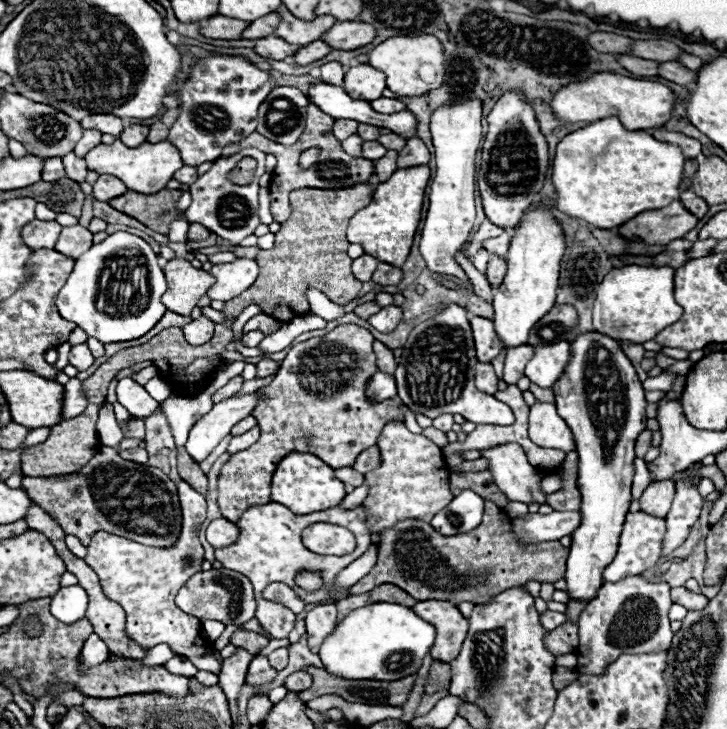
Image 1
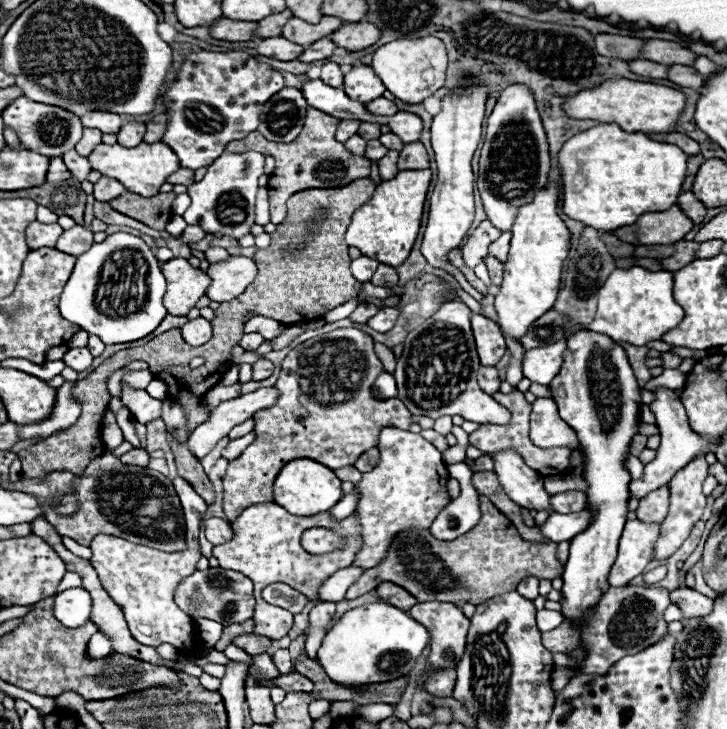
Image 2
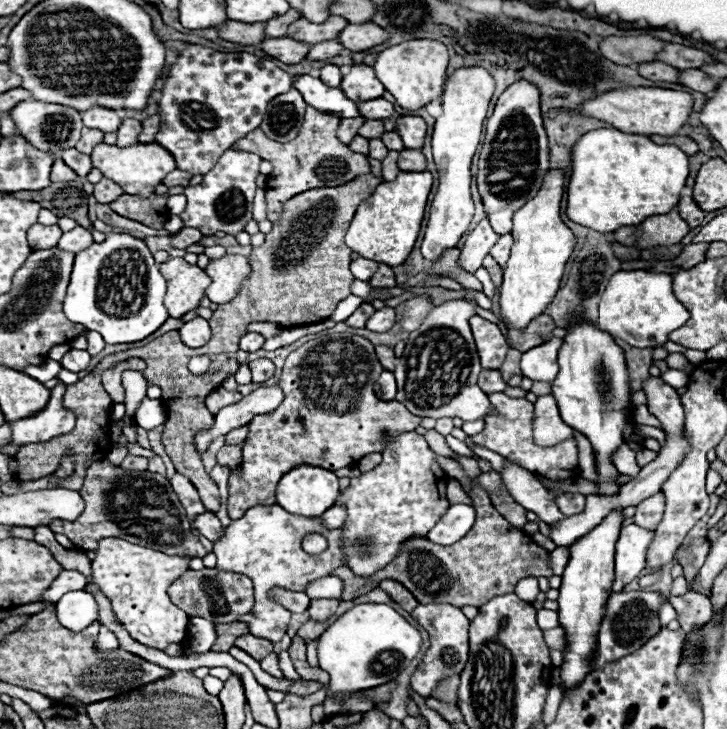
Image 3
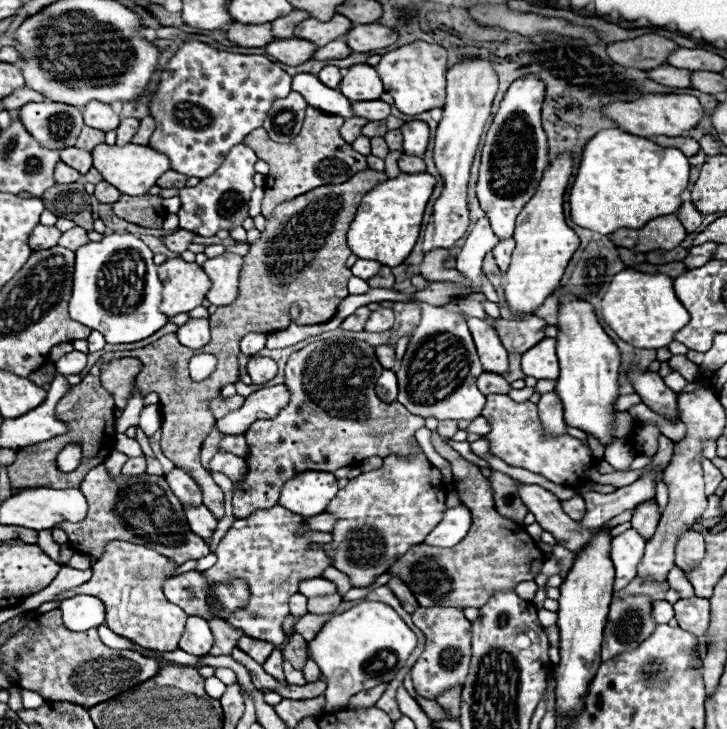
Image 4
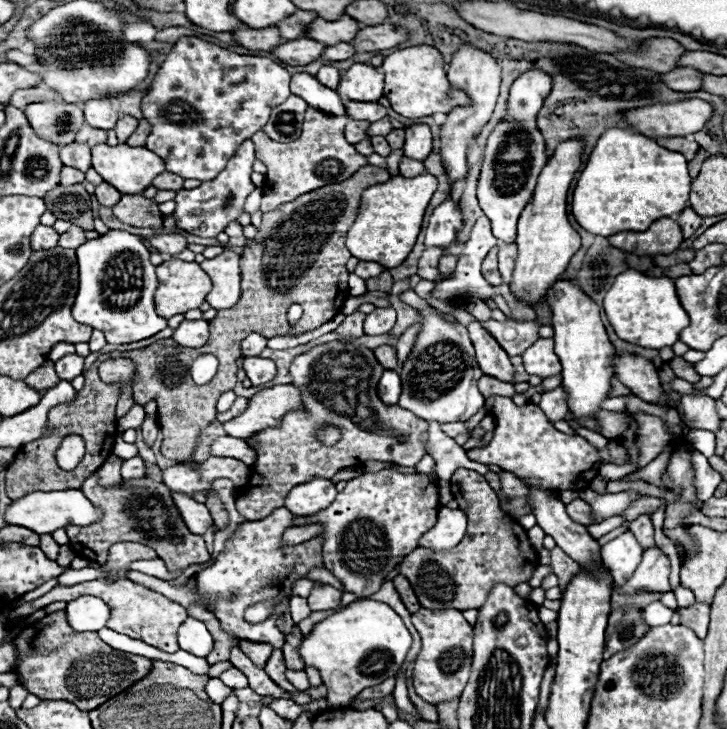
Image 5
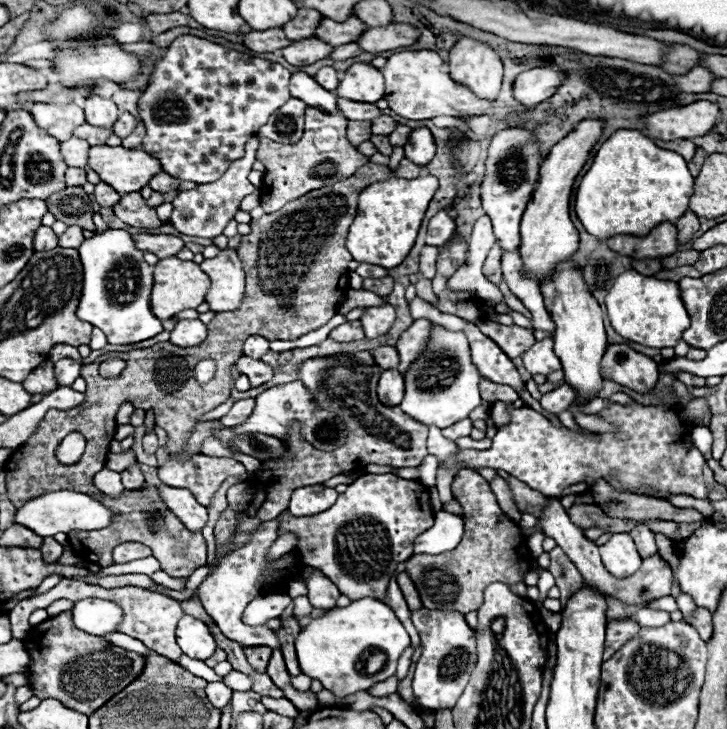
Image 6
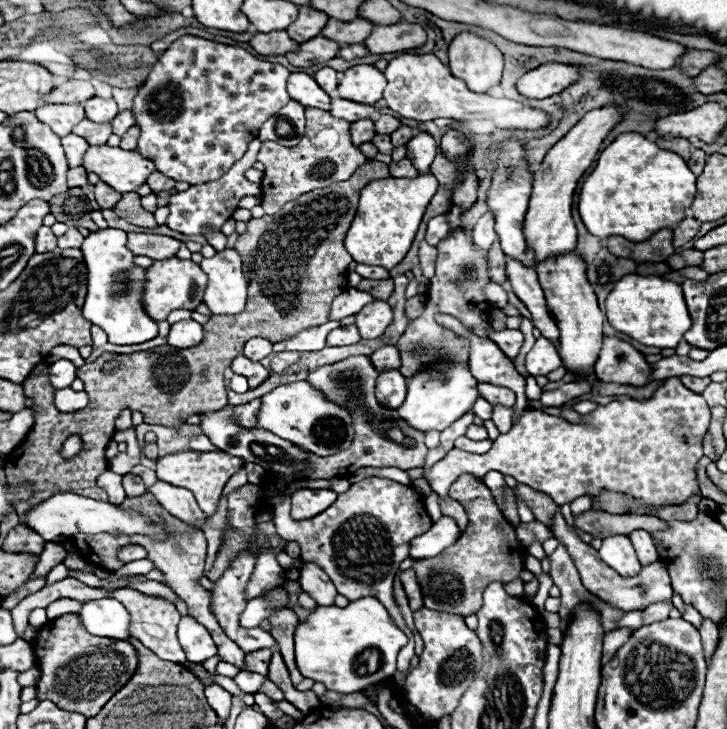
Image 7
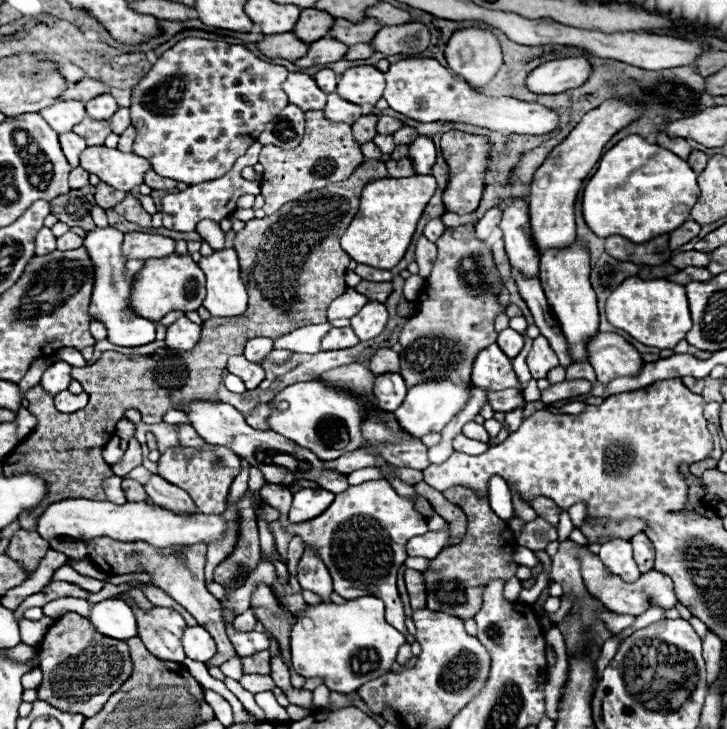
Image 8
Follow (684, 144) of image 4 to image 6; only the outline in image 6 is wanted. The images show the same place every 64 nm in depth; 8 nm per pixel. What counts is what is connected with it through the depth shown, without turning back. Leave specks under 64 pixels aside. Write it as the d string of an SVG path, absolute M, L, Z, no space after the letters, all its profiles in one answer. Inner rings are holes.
M678 138L678 140L670 140L670 142L656 140L656 144L658 144L660 148L666 148L666 150L674 150L674 152L678 152L678 154L684 156L686 160L692 160L692 156L694 156L694 152L696 152L696 146L694 146L690 140L686 140L686 138Z

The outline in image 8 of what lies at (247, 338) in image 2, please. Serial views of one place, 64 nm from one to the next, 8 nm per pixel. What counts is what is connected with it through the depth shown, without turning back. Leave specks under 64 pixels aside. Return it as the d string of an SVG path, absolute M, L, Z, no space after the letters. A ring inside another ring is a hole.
M252 338L246 344L244 356L252 362L260 362L272 350L272 344L274 344L274 340L268 340L268 338Z

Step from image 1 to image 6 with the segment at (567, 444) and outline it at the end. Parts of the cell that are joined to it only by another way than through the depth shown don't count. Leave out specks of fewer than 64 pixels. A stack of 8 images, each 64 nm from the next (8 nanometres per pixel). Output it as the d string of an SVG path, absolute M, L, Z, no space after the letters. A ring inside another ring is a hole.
M568 384L552 390L552 392L546 392L542 398L540 398L540 404L544 410L548 410L550 414L558 414L558 412L564 412L568 410L568 406L572 404L572 400L576 398L576 390L570 388Z

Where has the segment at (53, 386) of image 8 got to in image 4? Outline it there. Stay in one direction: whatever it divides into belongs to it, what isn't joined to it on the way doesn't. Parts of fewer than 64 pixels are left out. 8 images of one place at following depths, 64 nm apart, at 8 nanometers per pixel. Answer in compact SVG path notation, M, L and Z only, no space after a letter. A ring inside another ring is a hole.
M68 352L66 356L62 356L60 360L56 360L56 372L62 376L70 376L70 374L80 374L86 366L86 354L82 352Z

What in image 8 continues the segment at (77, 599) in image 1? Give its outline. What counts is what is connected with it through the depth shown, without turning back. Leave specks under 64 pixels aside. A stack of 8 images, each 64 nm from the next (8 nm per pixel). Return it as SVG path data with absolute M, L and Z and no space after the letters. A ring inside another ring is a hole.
M108 598L108 600L102 600L98 604L92 604L90 614L92 614L90 622L104 636L110 636L116 640L128 640L128 638L138 636L134 612L122 600Z

